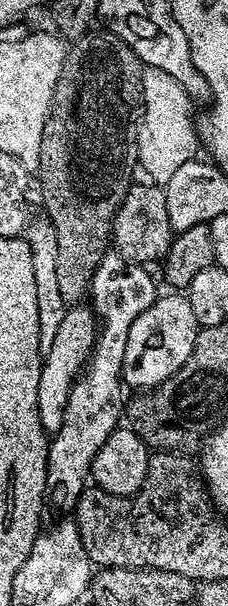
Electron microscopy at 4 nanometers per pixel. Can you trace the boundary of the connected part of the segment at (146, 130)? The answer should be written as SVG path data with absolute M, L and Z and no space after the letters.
M144 67L143 70L143 111L139 118L139 133L137 134L138 167L144 172L148 181L159 186L166 186L169 178L185 162L196 159L200 151L201 141L196 123L191 122L193 105L185 90L177 86L165 70Z

